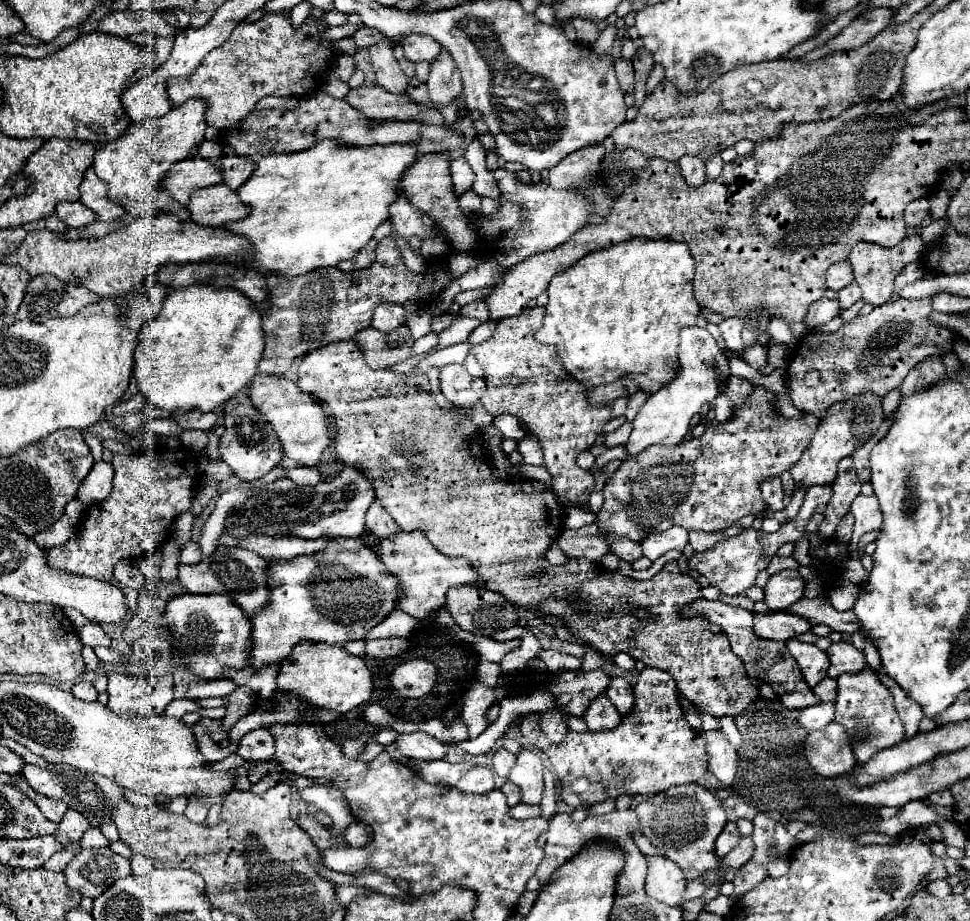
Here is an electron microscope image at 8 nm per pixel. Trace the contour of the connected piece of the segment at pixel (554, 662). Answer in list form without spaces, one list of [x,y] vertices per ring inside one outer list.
[[[540,651],[538,659],[542,659],[552,673],[558,671],[558,669],[576,671],[576,669],[582,665],[580,659],[576,659],[576,657],[572,657],[572,655],[566,655],[566,653],[562,653],[562,651]]]

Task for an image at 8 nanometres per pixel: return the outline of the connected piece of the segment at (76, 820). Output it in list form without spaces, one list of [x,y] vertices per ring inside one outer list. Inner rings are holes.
[[[68,809],[60,821],[60,827],[58,827],[58,841],[62,841],[64,845],[70,845],[70,843],[78,843],[80,837],[84,835],[84,831],[88,829],[88,819],[86,815],[78,813],[76,809]]]

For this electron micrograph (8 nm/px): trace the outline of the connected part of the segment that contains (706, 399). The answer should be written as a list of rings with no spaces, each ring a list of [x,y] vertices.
[[[698,325],[694,327],[684,327],[680,331],[680,349],[678,349],[678,373],[676,377],[666,383],[660,391],[654,393],[654,397],[648,397],[648,401],[642,405],[638,411],[636,419],[632,421],[632,435],[626,443],[628,453],[640,453],[642,449],[650,445],[678,445],[690,431],[692,419],[700,413],[700,407],[704,403],[712,403],[726,379],[730,377],[730,365],[728,357],[720,351],[714,339],[706,337],[706,331],[700,329]]]

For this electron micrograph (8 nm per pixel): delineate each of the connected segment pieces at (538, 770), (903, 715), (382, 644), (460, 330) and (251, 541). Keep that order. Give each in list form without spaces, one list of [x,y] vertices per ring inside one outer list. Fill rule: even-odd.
[[[522,747],[516,755],[516,765],[508,775],[508,779],[520,787],[522,803],[540,803],[544,789],[542,773],[544,773],[544,765],[540,757],[532,749]]]
[[[878,673],[878,681],[880,681],[886,689],[890,689],[890,693],[894,695],[896,711],[898,711],[898,715],[900,715],[900,719],[904,721],[904,727],[906,727],[906,739],[912,739],[912,737],[918,733],[918,723],[920,723],[920,719],[924,717],[920,705],[914,703],[914,701],[910,701],[910,699],[906,697],[906,693],[902,693],[902,689],[900,689],[888,675]]]
[[[388,637],[388,639],[374,639],[366,641],[366,655],[368,657],[398,657],[406,651],[408,639],[402,637]]]
[[[458,317],[458,319],[454,319],[452,325],[440,333],[438,349],[454,345],[454,343],[464,343],[468,339],[470,331],[476,329],[478,325],[480,325],[480,321],[474,319],[474,317]]]
[[[222,537],[220,545],[236,545],[258,553],[264,561],[288,561],[298,555],[322,551],[328,541],[302,541],[300,537],[248,537],[246,541],[230,541]]]

